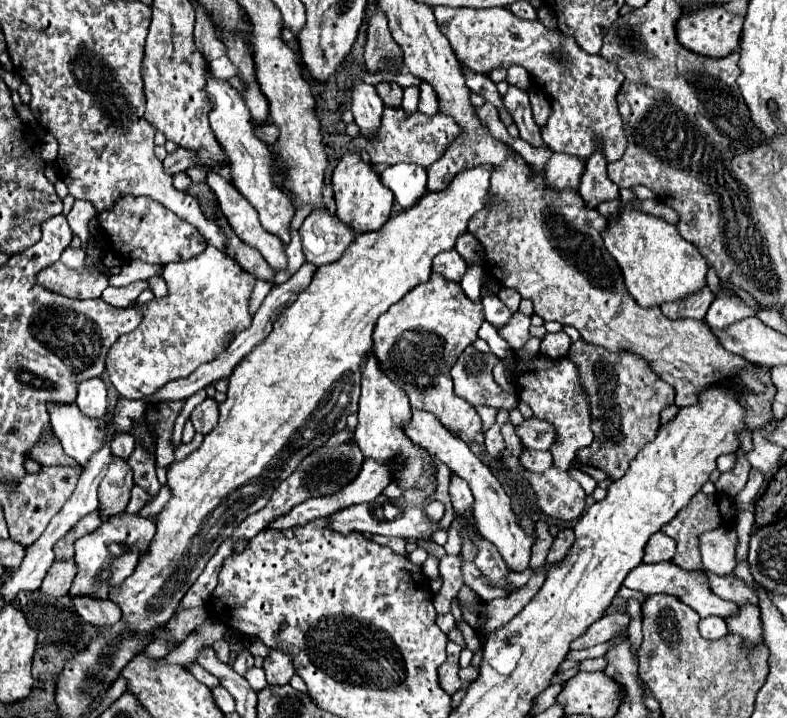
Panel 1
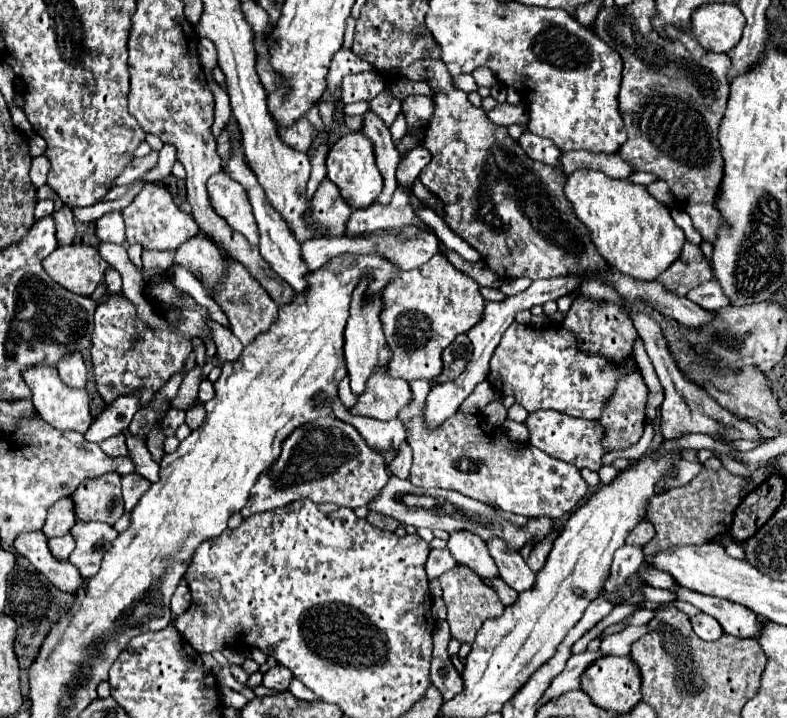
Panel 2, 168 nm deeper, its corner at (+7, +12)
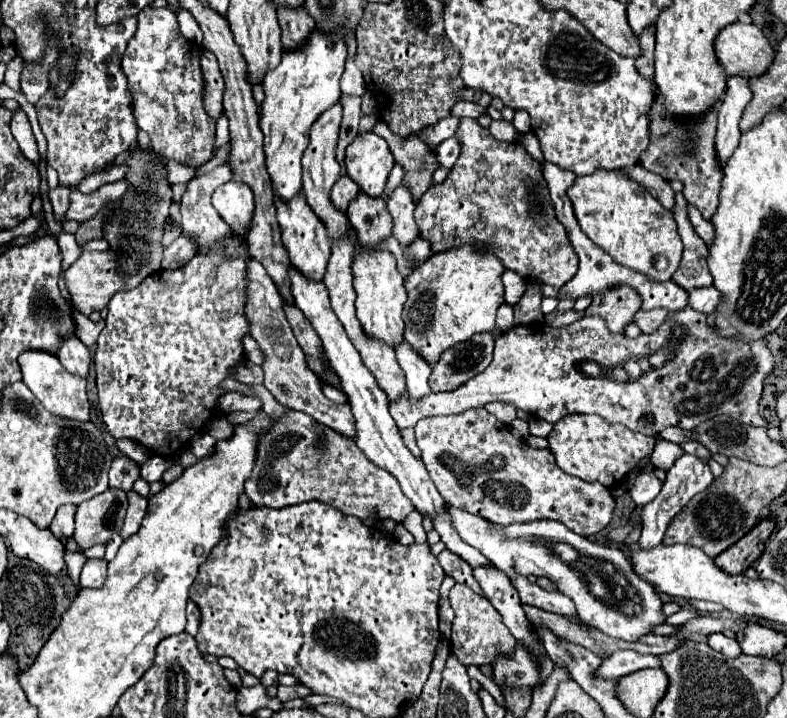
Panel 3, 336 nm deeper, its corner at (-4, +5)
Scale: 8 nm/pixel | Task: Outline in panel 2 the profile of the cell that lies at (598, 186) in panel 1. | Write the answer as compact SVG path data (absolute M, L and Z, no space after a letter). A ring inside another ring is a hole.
M576 170L566 176L564 194L576 218L590 230L596 250L620 272L636 280L656 280L678 258L686 236L674 224L670 210L656 202L644 186L630 180L614 180L596 170Z

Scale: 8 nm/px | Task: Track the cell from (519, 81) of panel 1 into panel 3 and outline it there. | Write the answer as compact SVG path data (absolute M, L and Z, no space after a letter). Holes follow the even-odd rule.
M517 109L517 111L515 111L513 125L515 125L521 133L529 131L529 129L531 129L531 117L529 117L529 113L527 113L527 111L523 111L523 109Z

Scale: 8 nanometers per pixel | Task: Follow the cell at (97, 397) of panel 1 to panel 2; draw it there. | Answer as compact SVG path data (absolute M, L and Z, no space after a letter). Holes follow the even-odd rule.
M72 352L66 354L58 366L56 366L60 378L68 384L68 386L76 386L76 388L84 388L86 386L86 366L82 360L80 352Z

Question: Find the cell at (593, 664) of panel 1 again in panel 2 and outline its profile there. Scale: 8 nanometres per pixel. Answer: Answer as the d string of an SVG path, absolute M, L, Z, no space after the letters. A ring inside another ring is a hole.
M648 624L642 626L628 626L624 632L606 636L600 644L600 650L604 650L606 654L614 654L614 656L628 656L630 654L630 646L632 642L636 642L640 636L644 636L648 632Z

